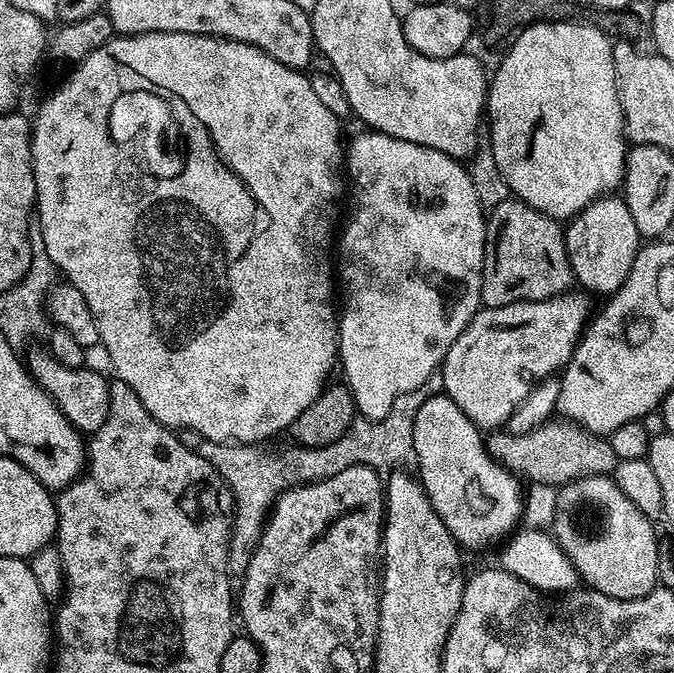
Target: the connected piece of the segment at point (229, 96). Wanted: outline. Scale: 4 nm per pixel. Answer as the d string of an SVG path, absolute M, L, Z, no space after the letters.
M147 32L141 36L121 36L107 40L94 54L79 61L76 68L60 84L60 89L53 96L48 96L40 104L36 112L36 120L31 121L32 130L32 173L36 183L35 215L40 223L46 251L50 256L55 271L62 274L67 283L73 284L82 298L86 298L86 306L90 306L90 314L94 314L94 322L100 335L99 347L104 348L108 360L112 363L115 375L134 394L138 394L138 402L150 410L150 414L158 422L173 430L189 428L198 430L203 439L214 442L235 442L256 446L259 440L268 440L280 431L291 429L294 418L310 406L329 383L328 375L338 364L338 312L332 309L332 276L334 280L334 237L338 232L336 224L336 203L340 200L340 180L342 184L342 140L340 144L340 120L328 109L328 104L316 93L316 88L304 77L305 73L298 68L291 68L258 50L258 46L246 42L227 40L221 36L203 36L202 34L182 34L181 32Z

